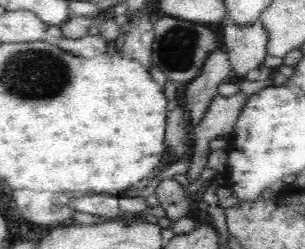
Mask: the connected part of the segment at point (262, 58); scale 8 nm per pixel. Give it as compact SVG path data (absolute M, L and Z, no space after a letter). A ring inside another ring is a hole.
M260 20L241 28L225 22L221 41L231 65L231 81L238 81L248 72L269 61L266 53L268 34Z

